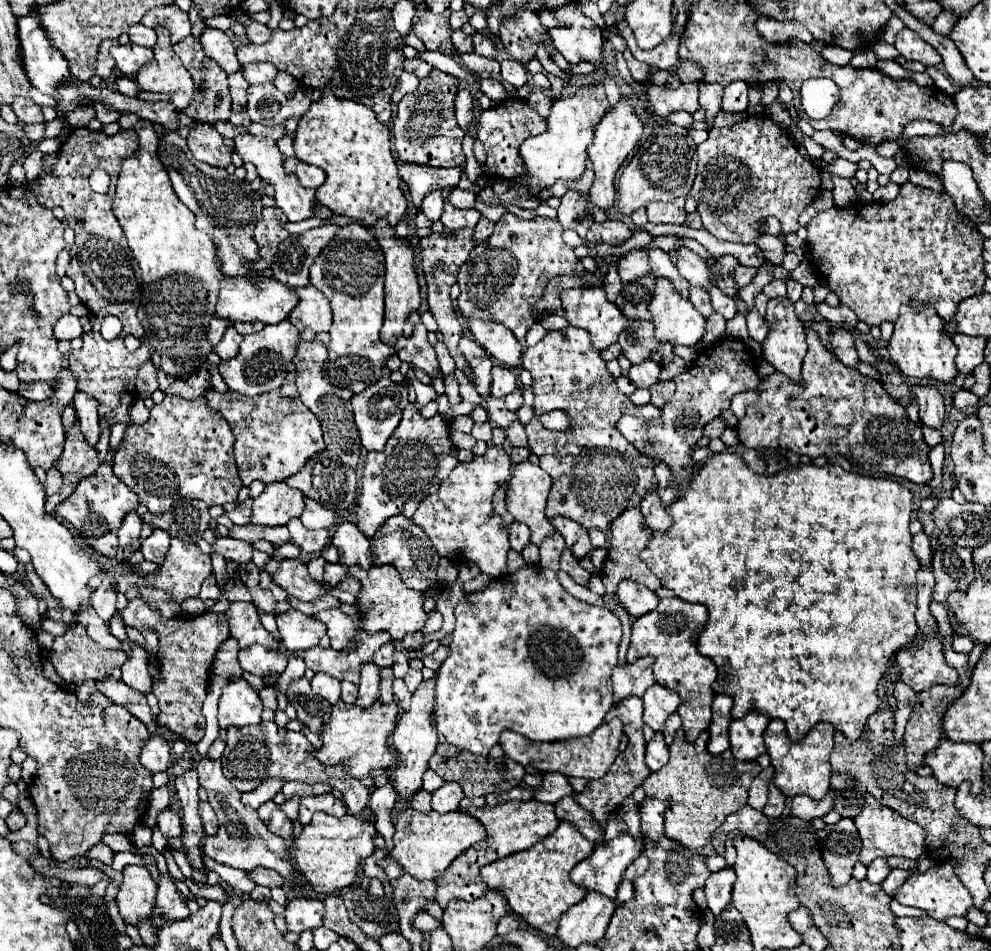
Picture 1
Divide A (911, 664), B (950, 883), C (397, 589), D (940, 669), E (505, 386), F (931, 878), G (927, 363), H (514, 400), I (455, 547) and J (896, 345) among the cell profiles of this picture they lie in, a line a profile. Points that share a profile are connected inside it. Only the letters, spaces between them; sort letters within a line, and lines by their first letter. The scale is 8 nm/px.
A D
B F
C
E
G J
H
I

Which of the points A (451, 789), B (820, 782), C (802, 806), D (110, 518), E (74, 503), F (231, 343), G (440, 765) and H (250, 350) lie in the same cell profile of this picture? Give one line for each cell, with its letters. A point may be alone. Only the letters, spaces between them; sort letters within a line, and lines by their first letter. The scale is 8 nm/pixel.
A
B
C
D E
F
G
H

